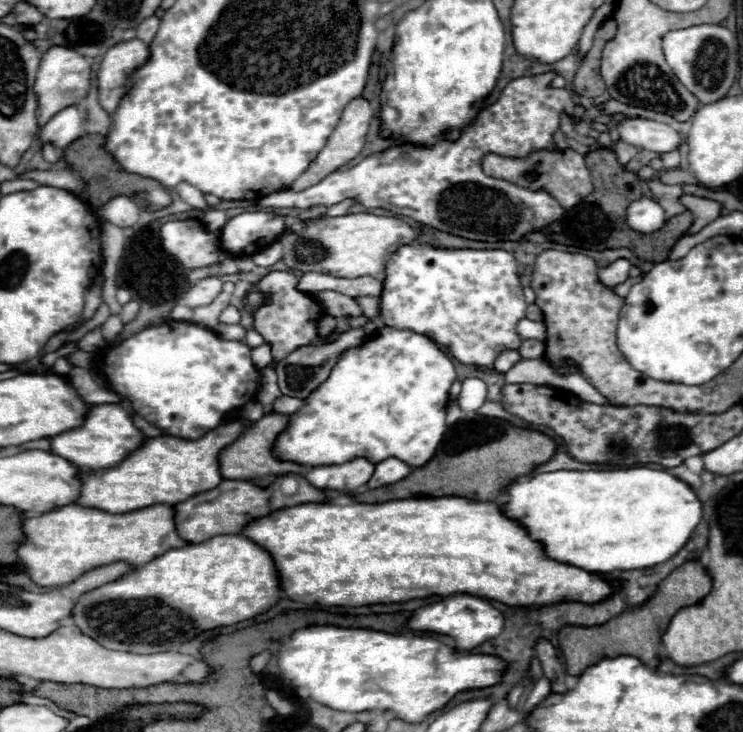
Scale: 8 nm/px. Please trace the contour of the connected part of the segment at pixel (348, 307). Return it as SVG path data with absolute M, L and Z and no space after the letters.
M326 290L326 292L316 292L314 296L320 300L320 304L324 306L324 310L330 316L338 318L338 316L360 316L362 314L362 310L356 304L356 300L350 298L350 296L346 296L346 294Z

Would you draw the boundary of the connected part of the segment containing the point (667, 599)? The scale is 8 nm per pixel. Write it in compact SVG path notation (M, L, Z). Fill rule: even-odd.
M700 560L686 562L680 568L676 568L670 576L666 576L662 580L662 584L658 586L656 594L640 608L616 616L610 622L606 622L604 626L594 626L594 628L566 626L566 628L562 628L558 634L558 644L560 644L560 650L566 660L566 672L570 672L572 676L580 676L590 664L598 664L598 660L602 660L606 656L636 656L646 666L656 670L656 666L660 664L660 658L658 658L660 638L662 638L664 630L668 628L670 618L678 610L686 608L686 606L694 606L700 600L704 600L710 594L710 588L712 588L710 576L704 572Z

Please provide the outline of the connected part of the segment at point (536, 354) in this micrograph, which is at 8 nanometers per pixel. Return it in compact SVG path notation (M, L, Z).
M524 340L520 344L520 350L522 358L542 358L542 352L544 352L544 344L538 342L538 340Z

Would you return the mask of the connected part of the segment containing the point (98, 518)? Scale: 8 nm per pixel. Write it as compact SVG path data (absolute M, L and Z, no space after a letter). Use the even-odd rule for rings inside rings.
M70 504L36 518L26 518L24 532L26 540L18 548L18 556L30 578L46 588L60 588L62 584L78 580L78 576L90 572L90 568L114 562L142 566L170 548L182 548L188 544L174 528L174 506L170 504L156 504L126 514L110 514L98 508Z

